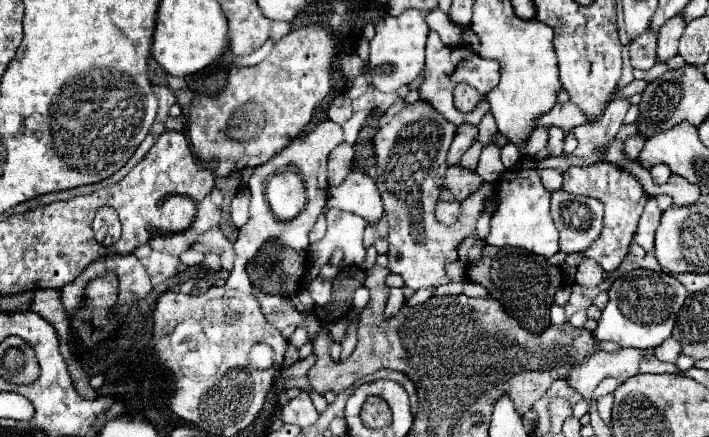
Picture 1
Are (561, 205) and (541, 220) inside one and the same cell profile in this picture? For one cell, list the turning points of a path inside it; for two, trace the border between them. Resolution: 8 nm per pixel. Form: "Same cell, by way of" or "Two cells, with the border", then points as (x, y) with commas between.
Two cells, with the border (551, 194), (550, 209), (554, 220), (554, 225), (556, 226), (556, 229), (559, 233), (559, 250)

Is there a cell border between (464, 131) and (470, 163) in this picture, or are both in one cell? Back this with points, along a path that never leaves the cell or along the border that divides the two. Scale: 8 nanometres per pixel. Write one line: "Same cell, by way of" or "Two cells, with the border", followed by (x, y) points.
Two cells, with the border (459, 164), (462, 155), (466, 151), (468, 151), (468, 149), (478, 140)

